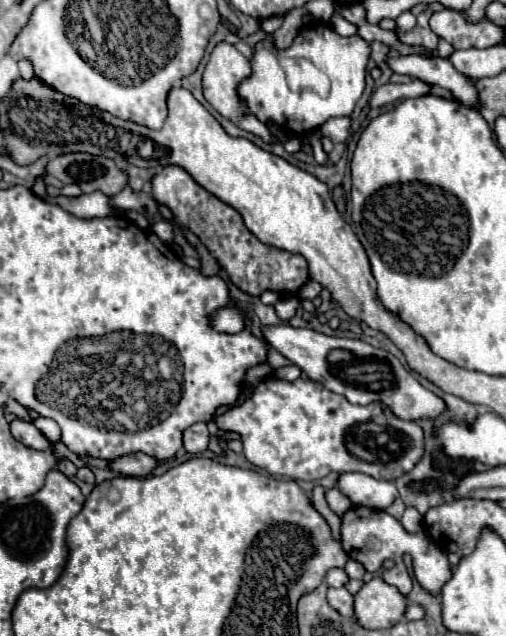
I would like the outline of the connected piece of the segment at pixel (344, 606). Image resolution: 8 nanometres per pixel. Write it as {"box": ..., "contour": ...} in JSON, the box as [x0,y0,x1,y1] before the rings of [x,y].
{"box":[327,588,353,620],"contour":[[[329,588],[327,600],[335,610],[341,612],[343,618],[353,620],[353,596],[345,588]]]}

